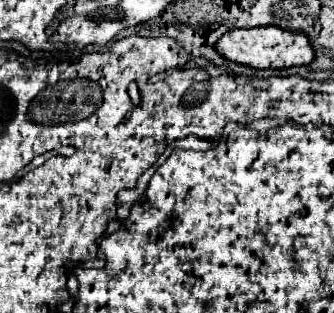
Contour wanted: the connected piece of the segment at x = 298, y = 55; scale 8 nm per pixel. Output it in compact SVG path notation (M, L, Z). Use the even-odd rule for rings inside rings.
M276 25L268 27L254 27L254 29L234 29L232 33L226 33L216 49L228 59L236 63L250 65L254 69L286 69L294 65L310 65L316 57L314 47L306 33L302 31L288 31Z

